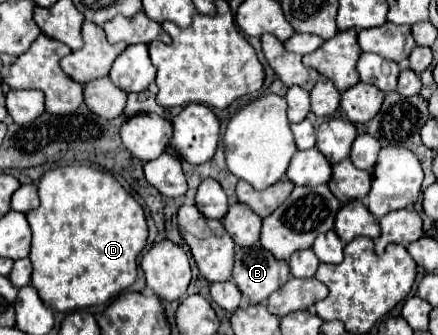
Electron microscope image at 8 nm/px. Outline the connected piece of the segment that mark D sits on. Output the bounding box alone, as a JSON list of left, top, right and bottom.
[27,167,147,313]

